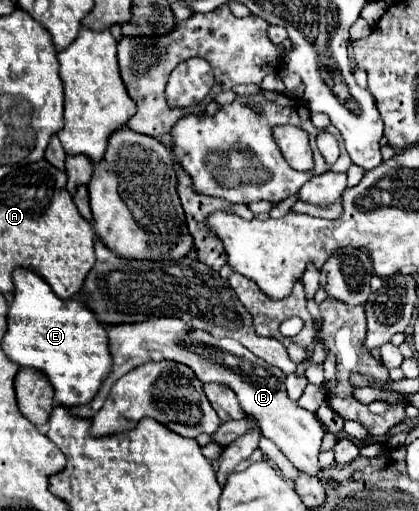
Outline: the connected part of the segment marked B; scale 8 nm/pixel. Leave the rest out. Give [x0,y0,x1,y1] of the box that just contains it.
[74,316,324,476]

